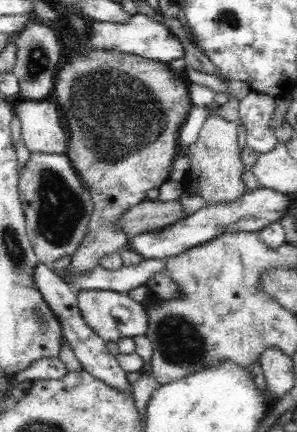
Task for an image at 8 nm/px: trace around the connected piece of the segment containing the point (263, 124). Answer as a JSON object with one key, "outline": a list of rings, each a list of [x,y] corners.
{"outline":[[[251,92],[240,100],[240,118],[246,126],[245,145],[257,152],[274,149],[277,138],[270,126],[276,106],[276,98]]]}

